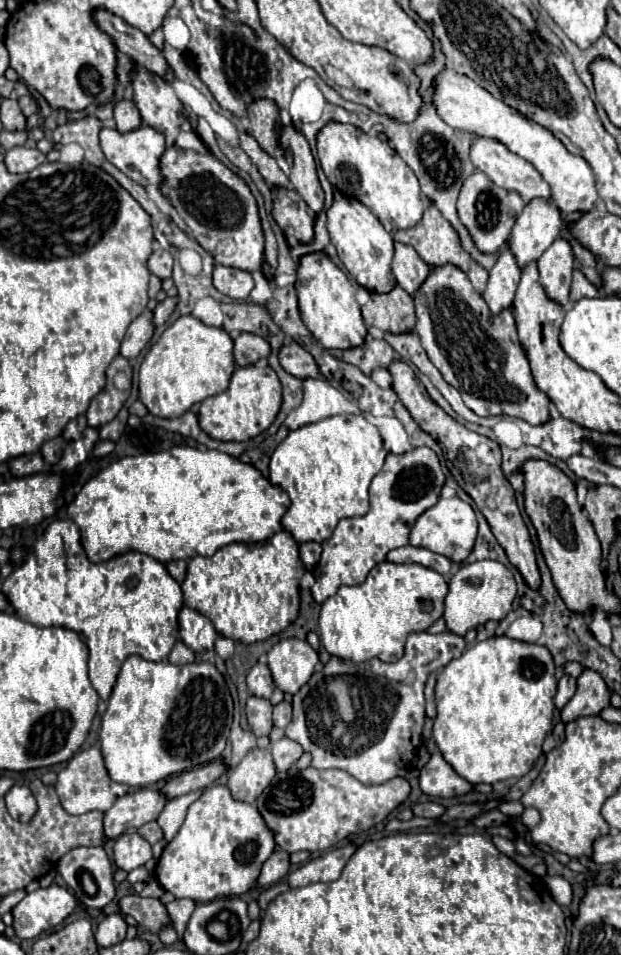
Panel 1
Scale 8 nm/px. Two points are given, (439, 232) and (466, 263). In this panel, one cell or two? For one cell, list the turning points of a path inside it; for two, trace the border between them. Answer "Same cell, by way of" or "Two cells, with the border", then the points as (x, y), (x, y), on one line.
Same cell, by way of (452, 250)

